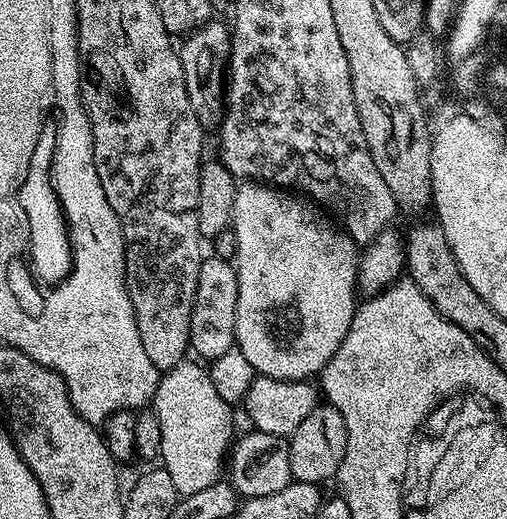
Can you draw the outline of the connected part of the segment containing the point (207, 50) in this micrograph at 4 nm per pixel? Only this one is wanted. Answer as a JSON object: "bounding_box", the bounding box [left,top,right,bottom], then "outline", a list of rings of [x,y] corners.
{"bounding_box":[177,17,231,129],"outline":[[[219,17],[212,18],[210,23],[186,36],[178,44],[177,50],[183,66],[185,89],[189,93],[189,105],[193,105],[197,121],[205,129],[218,128],[225,114],[225,68],[231,54],[231,32],[228,24],[223,24]]]}

